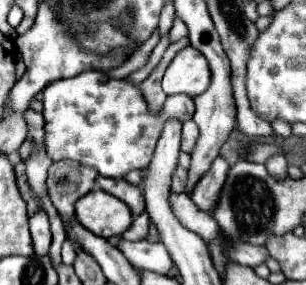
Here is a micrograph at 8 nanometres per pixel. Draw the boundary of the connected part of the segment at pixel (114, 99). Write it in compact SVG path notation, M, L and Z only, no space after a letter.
M85 71L45 87L45 149L53 161L71 159L97 169L101 177L123 177L133 169L149 167L165 121L177 119L183 123L193 113L191 97L171 95L159 111L151 111L139 85L129 79L113 79L101 71Z

